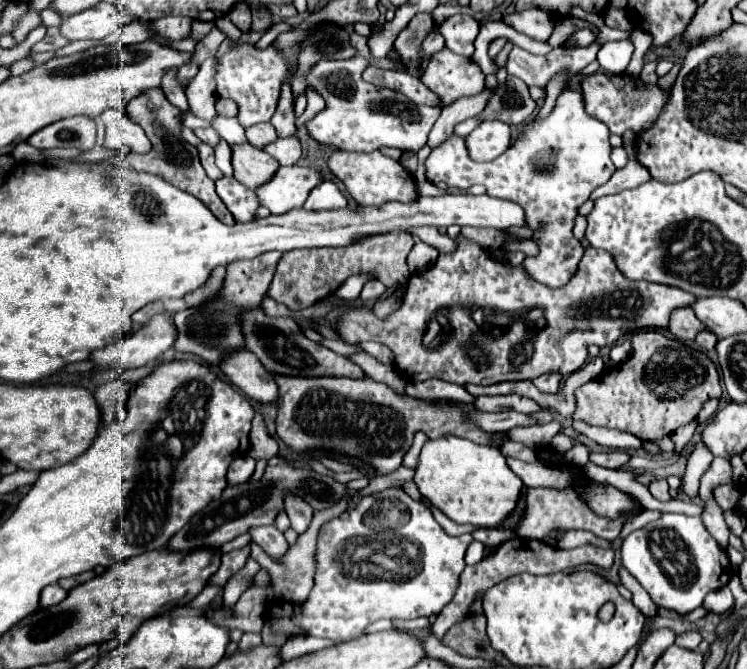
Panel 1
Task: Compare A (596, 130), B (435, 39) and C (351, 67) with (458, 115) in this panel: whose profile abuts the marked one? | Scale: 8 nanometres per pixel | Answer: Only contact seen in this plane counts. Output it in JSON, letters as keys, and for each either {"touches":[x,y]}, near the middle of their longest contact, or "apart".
{"A":{"touches":[443,142]},"B":"apart","C":{"touches":[432,125]}}

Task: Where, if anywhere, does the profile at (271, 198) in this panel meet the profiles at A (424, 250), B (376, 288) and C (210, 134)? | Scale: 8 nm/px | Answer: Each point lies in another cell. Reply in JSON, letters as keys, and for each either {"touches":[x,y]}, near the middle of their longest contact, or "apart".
{"A":"apart","B":"apart","C":"apart"}

